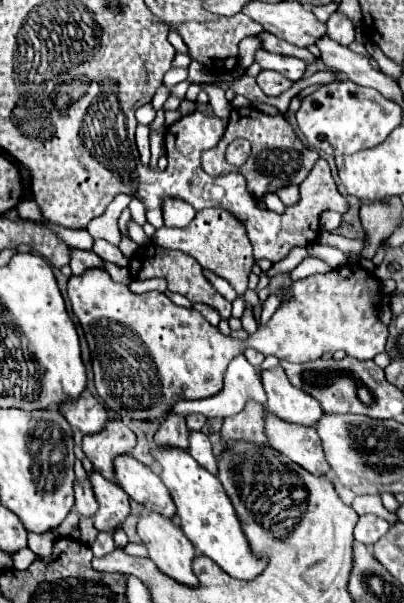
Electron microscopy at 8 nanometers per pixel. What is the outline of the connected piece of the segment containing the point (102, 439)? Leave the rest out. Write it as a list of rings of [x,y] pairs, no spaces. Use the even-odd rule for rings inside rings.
[[[109,420],[103,432],[83,438],[83,452],[91,460],[93,470],[113,482],[115,482],[115,470],[113,470],[115,458],[131,454],[133,448],[135,448],[135,434],[119,420]]]

